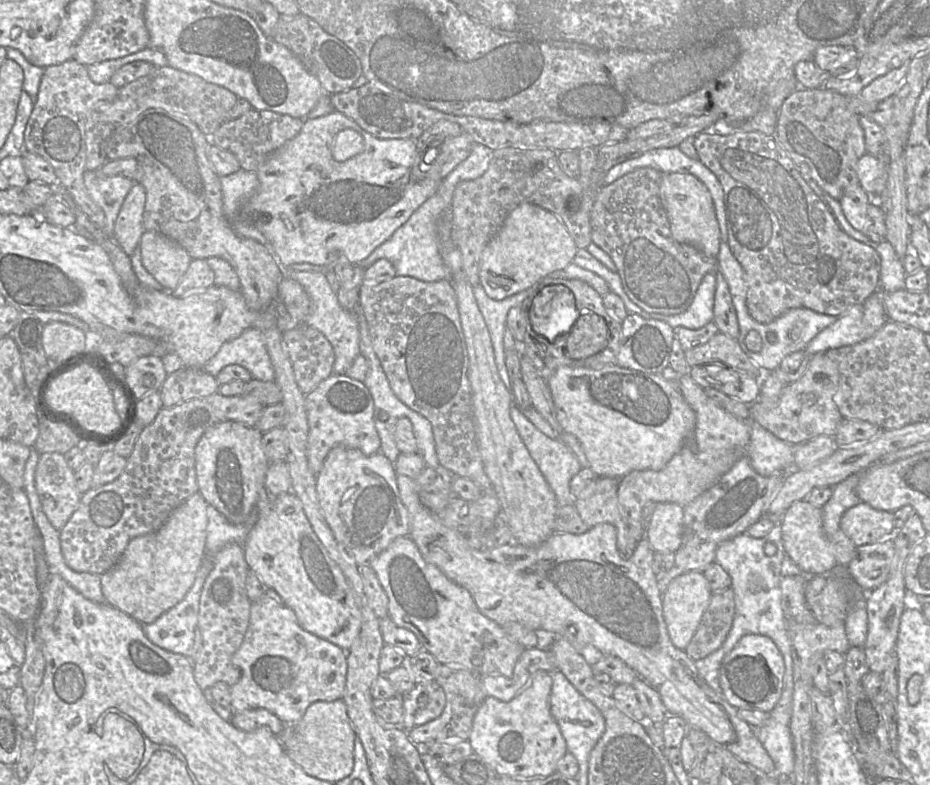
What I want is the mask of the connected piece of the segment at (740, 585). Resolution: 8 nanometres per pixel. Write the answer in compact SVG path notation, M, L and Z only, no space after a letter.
M775 525L764 538L754 538L743 533L720 543L716 549L715 562L731 577L735 613L732 627L723 644L708 656L696 660L695 666L706 683L719 695L722 695L719 682L722 660L739 640L748 634L764 635L772 639L783 656L785 671L792 671L789 655L790 647L793 647L792 638L781 607L781 565L784 558L785 551L778 525Z

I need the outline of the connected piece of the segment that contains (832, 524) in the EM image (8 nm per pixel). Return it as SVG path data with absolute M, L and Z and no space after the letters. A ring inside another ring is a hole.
M862 473L850 475L832 488L832 495L822 508L822 527L827 537L840 529L842 515L861 502L857 486Z

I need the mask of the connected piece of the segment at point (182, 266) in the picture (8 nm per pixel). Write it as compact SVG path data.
M145 231L138 250L143 267L168 291L177 288L192 261L182 246L156 232Z

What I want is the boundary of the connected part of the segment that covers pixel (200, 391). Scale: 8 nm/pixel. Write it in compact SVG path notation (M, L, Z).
M184 366L168 374L159 393L163 407L172 407L181 402L209 396L218 392L219 382L202 368Z

